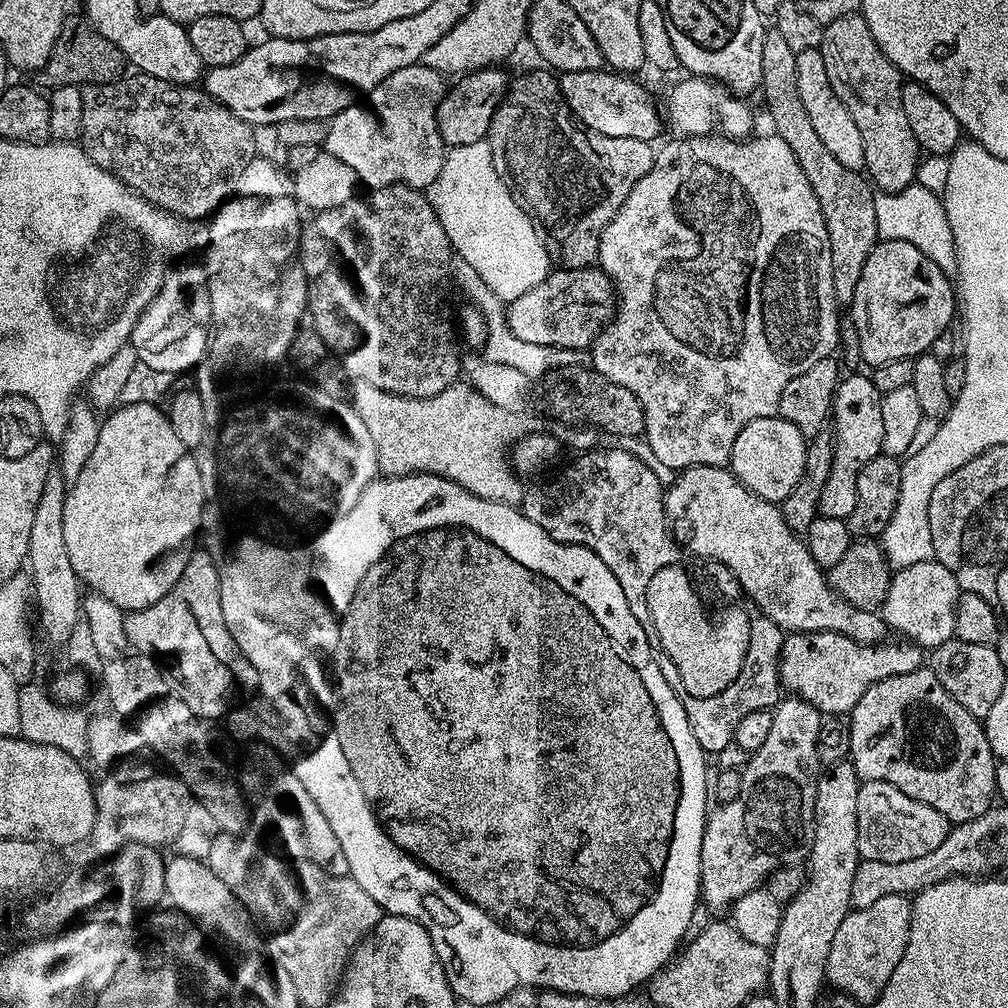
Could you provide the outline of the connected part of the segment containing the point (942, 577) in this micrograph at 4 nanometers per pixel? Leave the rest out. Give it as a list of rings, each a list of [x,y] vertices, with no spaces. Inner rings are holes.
[[[936,559],[914,562],[914,566],[906,566],[893,575],[890,590],[878,611],[893,633],[900,632],[896,634],[919,644],[921,649],[931,650],[955,637],[956,603],[961,591],[954,574]]]

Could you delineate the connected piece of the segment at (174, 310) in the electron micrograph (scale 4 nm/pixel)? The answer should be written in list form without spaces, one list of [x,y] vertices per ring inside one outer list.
[[[199,263],[183,264],[176,266],[181,268],[173,267],[165,275],[164,284],[148,305],[148,311],[141,312],[130,341],[137,361],[146,363],[153,370],[173,374],[191,373],[207,356],[212,323],[208,273]]]

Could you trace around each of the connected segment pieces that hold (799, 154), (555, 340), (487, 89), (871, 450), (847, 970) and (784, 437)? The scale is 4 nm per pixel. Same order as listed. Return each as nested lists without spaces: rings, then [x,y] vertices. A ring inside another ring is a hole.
[[[775,30],[765,31],[762,42],[762,78],[760,79],[759,91],[764,92],[764,104],[768,107],[768,116],[772,119],[771,131],[786,146],[790,146],[790,151],[794,153],[794,158],[798,158],[798,166],[810,178],[810,186],[814,186],[814,194],[820,199],[822,214],[826,218],[826,230],[830,234],[830,266],[834,270],[834,294],[836,303],[840,306],[851,305],[854,298],[854,290],[858,290],[858,280],[862,278],[862,266],[866,266],[866,258],[870,258],[870,250],[878,243],[878,218],[874,215],[874,198],[876,192],[873,185],[861,173],[854,170],[846,170],[830,150],[826,150],[826,145],[818,138],[814,130],[814,125],[810,123],[810,117],[806,114],[806,109],[802,107],[802,98],[798,98],[798,62],[796,52],[782,34]]]
[[[598,266],[587,268],[561,268],[549,271],[548,279],[538,282],[534,290],[526,290],[522,298],[514,298],[507,305],[506,317],[509,329],[522,342],[534,342],[537,346],[551,348],[591,349],[596,336],[614,315],[614,285]]]
[[[487,66],[478,68],[459,77],[456,85],[445,91],[442,102],[436,111],[438,122],[438,134],[442,134],[445,145],[457,148],[458,146],[470,146],[470,142],[478,142],[487,137],[490,130],[490,122],[498,110],[498,106],[508,93],[510,76],[500,66]]]
[[[848,374],[841,379],[840,385],[836,388],[836,397],[832,403],[831,421],[835,424],[834,427],[834,466],[830,468],[830,478],[826,478],[826,487],[822,490],[822,498],[820,499],[820,515],[826,518],[838,518],[847,521],[849,514],[854,511],[854,505],[858,503],[858,474],[862,474],[862,466],[866,466],[866,462],[870,462],[870,458],[881,455],[884,447],[882,446],[882,402],[880,397],[881,392],[877,390],[872,381],[871,375],[864,374]]]
[[[904,895],[878,898],[871,906],[849,911],[838,926],[830,946],[826,980],[838,992],[844,992],[862,1006],[871,1006],[886,990],[894,966],[902,962],[909,928],[912,921],[913,903]]]
[[[780,415],[770,418],[754,418],[746,426],[742,426],[742,434],[734,438],[734,450],[730,461],[730,471],[746,485],[751,492],[758,494],[763,500],[779,502],[798,486],[798,478],[802,478],[802,470],[806,466],[806,450],[808,449],[808,440],[790,422],[786,422]]]

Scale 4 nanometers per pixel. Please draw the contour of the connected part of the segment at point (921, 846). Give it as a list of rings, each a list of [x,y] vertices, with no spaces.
[[[866,780],[858,790],[858,854],[861,860],[874,862],[907,862],[909,858],[922,858],[922,854],[930,854],[930,850],[938,850],[950,831],[950,822],[934,806],[926,806],[926,802],[918,802],[910,798],[910,794],[902,794],[898,786],[890,786],[890,782]]]

